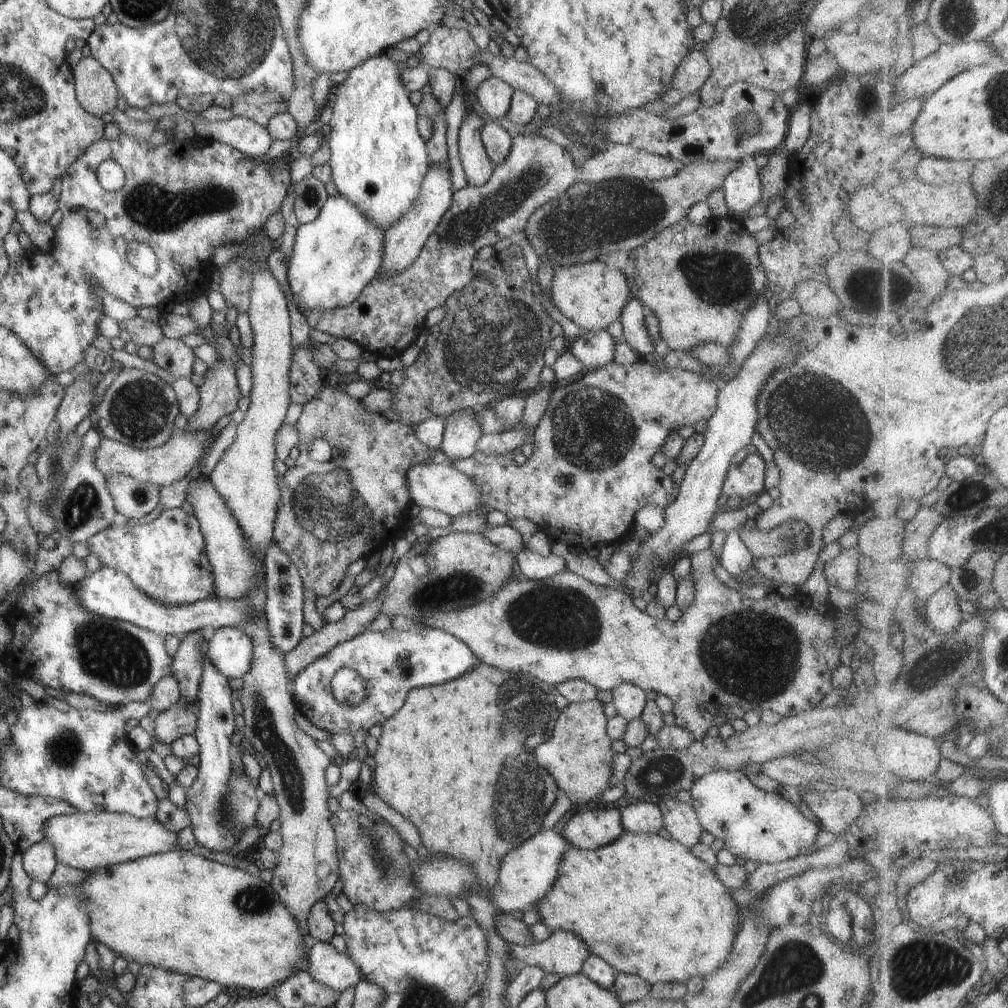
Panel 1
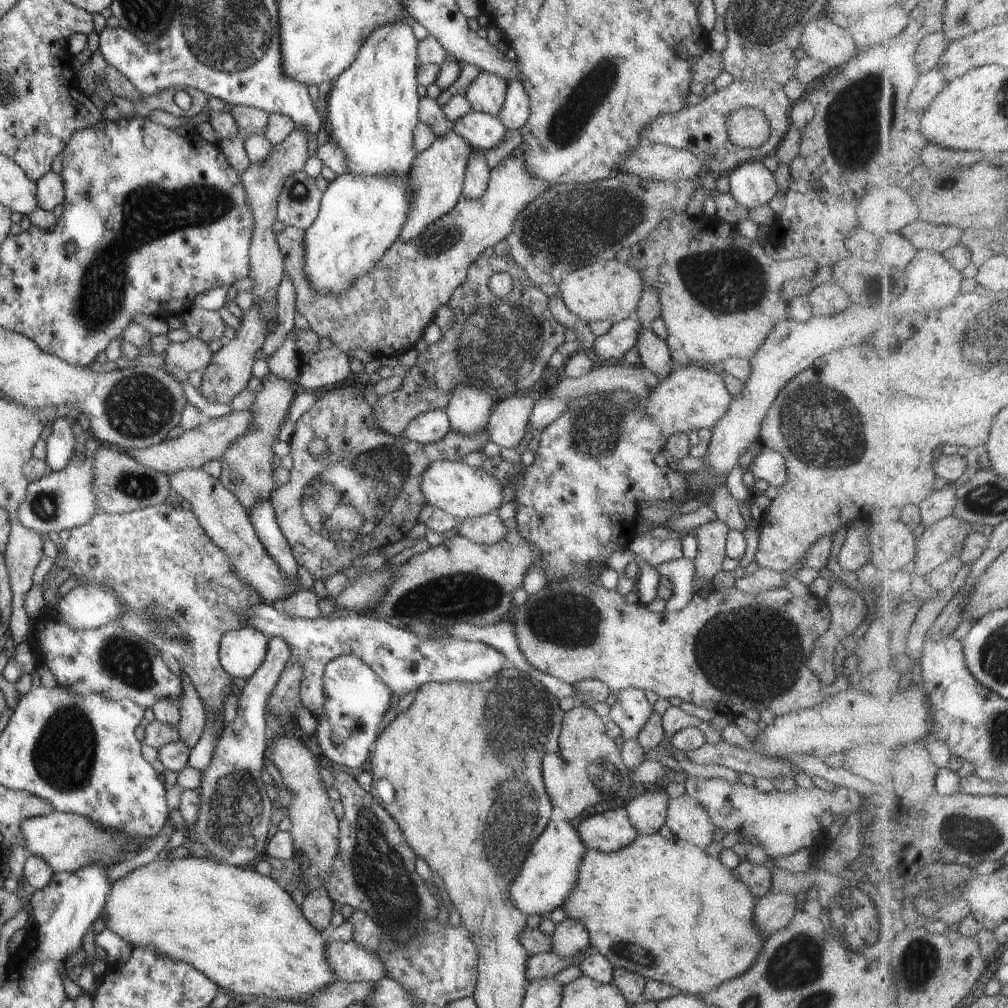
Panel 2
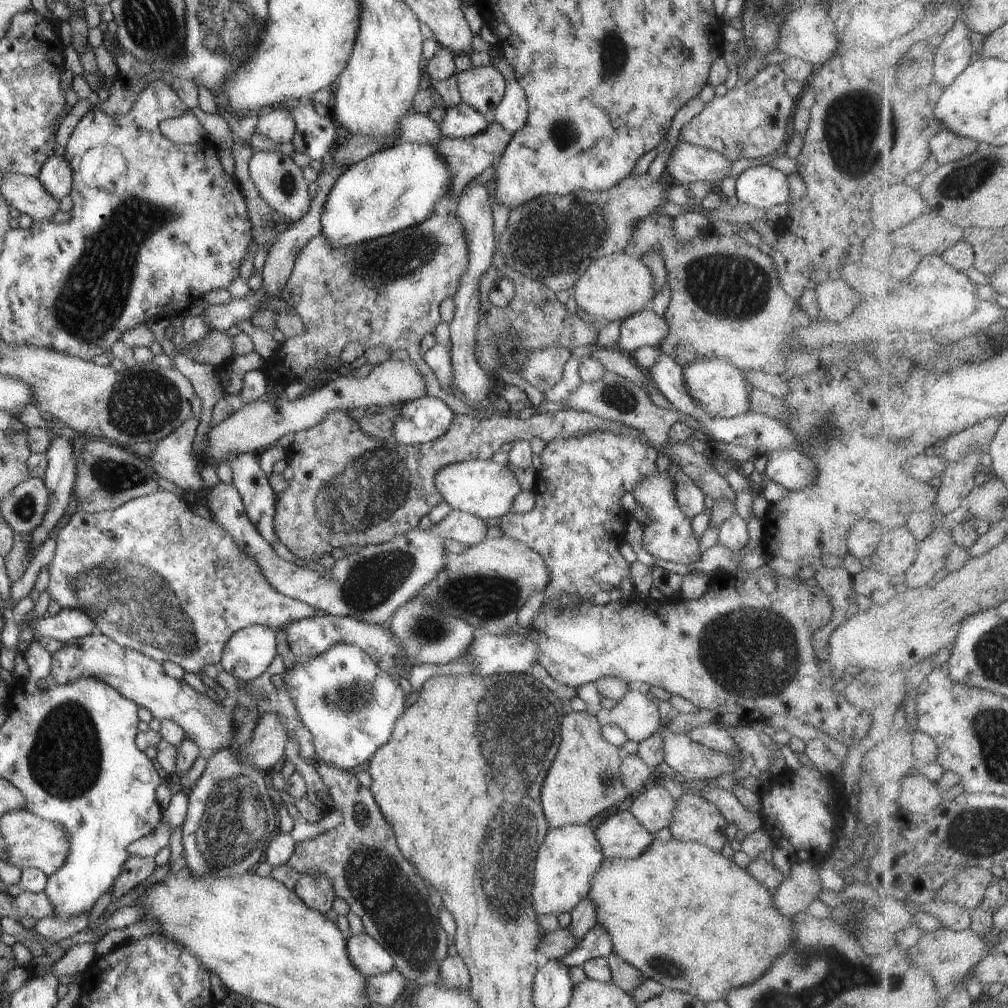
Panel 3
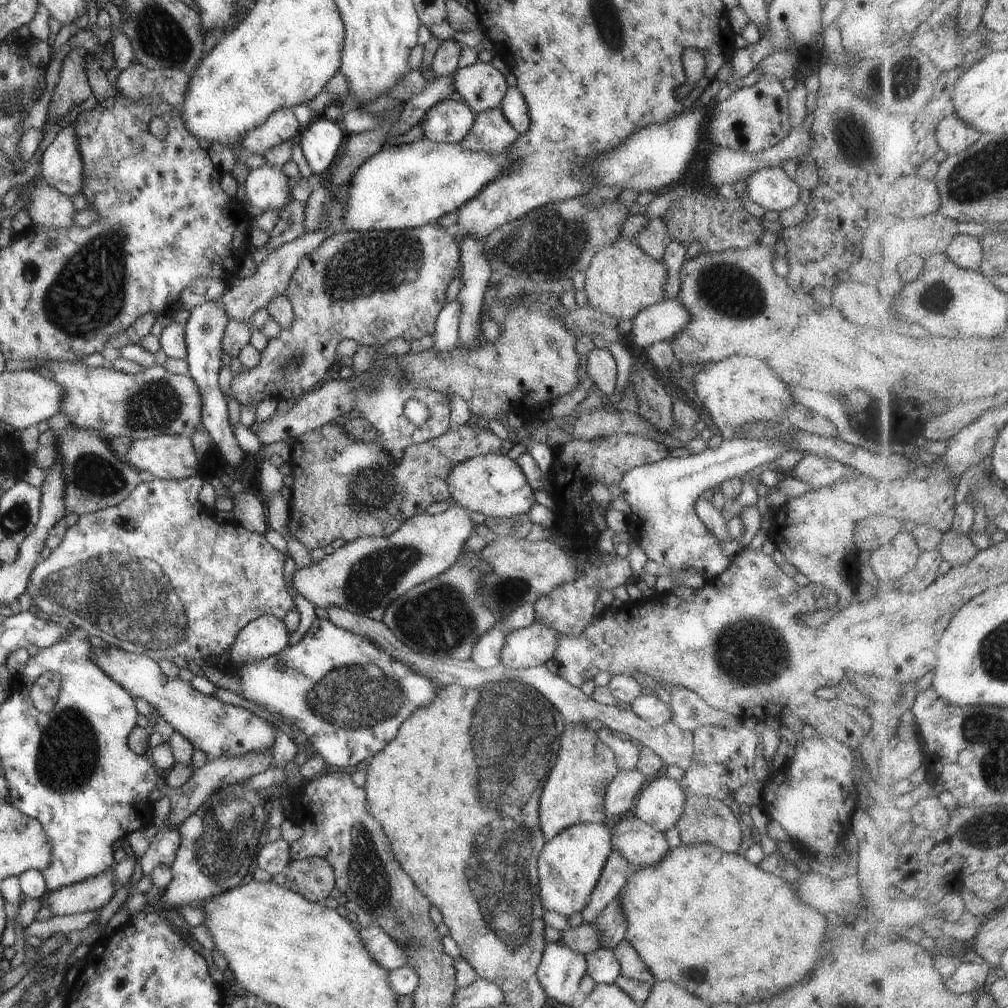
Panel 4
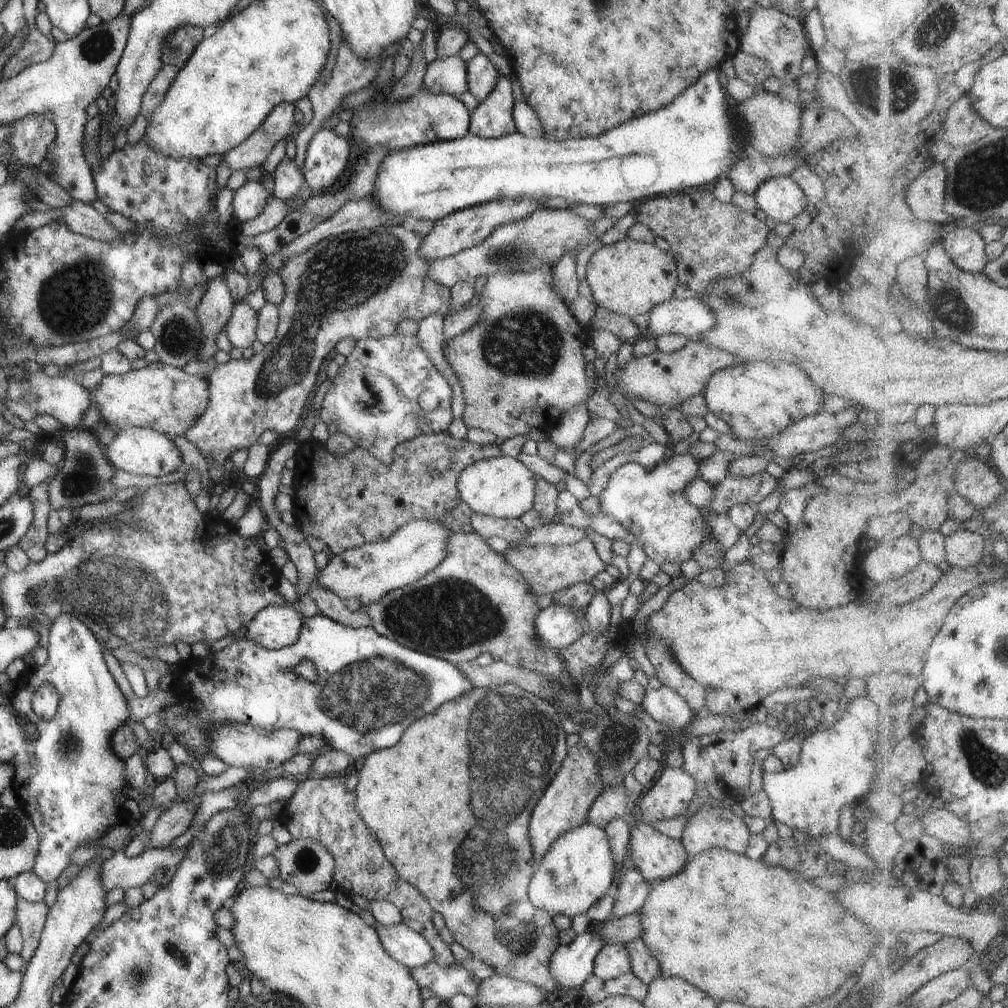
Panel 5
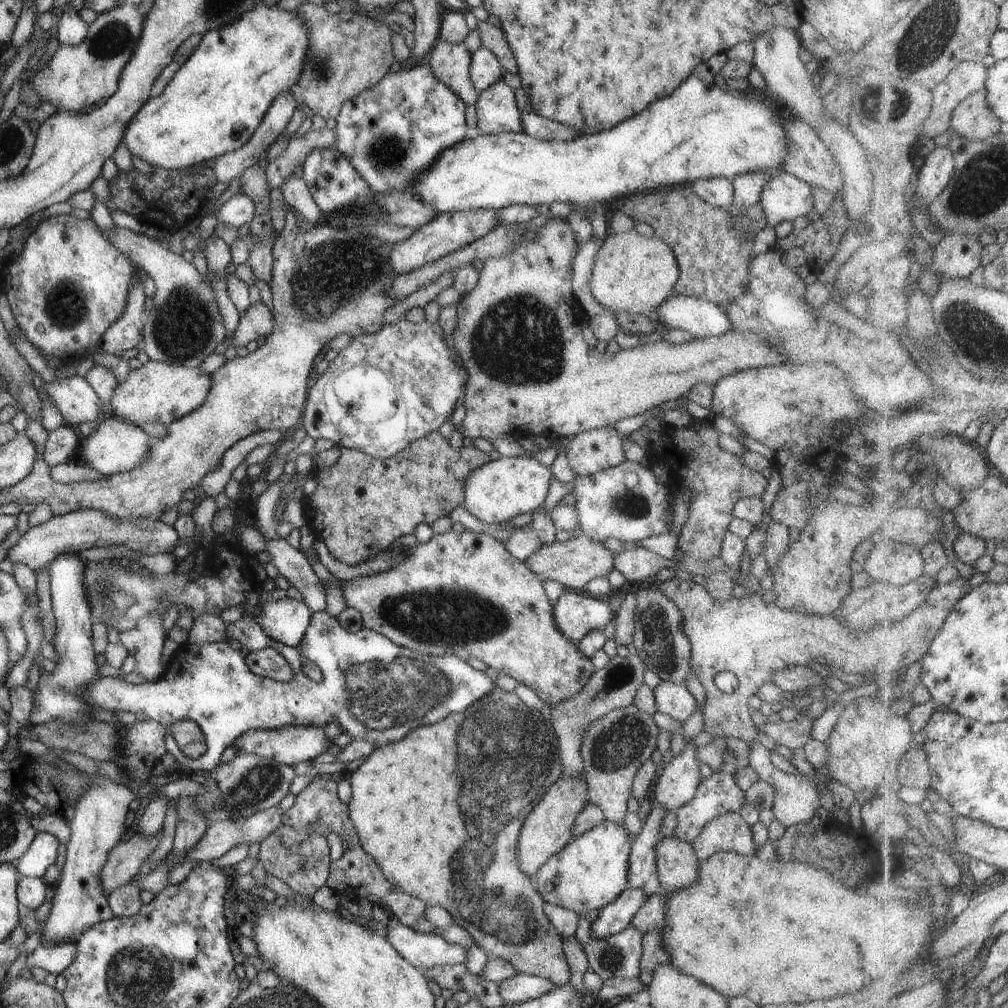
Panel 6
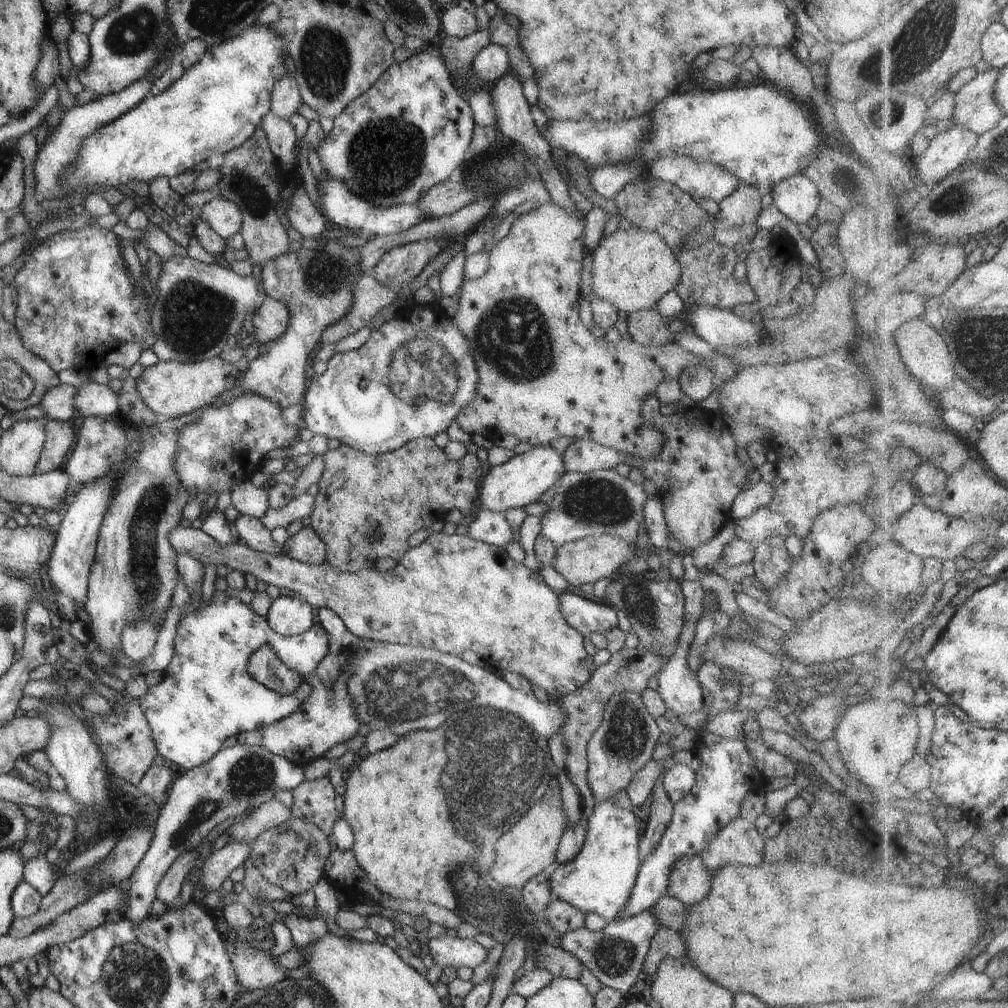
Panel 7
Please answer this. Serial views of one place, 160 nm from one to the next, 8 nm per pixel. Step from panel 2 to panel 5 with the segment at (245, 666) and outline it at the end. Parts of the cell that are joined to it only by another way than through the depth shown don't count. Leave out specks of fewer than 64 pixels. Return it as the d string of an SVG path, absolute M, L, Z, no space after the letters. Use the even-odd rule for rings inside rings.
M294 604L267 605L246 624L243 638L266 649L278 649L296 641L302 622Z

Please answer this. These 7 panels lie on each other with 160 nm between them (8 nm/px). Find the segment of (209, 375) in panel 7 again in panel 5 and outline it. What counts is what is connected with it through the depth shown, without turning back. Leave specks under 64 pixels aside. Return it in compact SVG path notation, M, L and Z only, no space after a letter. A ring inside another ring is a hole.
M155 361L144 368L131 370L120 375L103 375L96 380L94 387L87 387L90 402L99 411L101 423L119 432L129 427L143 427L166 435L184 436L186 430L193 426L200 414L207 408L208 382L203 378L184 373L180 368Z

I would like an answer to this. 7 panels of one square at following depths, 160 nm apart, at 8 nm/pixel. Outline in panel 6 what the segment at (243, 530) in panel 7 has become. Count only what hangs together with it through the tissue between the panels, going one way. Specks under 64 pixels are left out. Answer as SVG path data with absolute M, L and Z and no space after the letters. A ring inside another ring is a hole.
M285 539L265 540L265 550L273 559L272 564L278 568L278 574L283 575L300 592L302 601L311 613L324 611L325 591L306 556L299 549L289 546Z

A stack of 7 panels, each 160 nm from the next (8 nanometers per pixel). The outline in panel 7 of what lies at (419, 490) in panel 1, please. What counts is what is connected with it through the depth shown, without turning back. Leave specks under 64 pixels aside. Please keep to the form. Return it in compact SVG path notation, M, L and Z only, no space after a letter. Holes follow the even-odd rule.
M536 445L531 451L516 454L506 462L490 467L476 493L479 508L475 508L474 511L483 509L501 513L507 508L523 509L528 504L536 502L536 499L552 487L555 480L565 472L559 452L548 445Z

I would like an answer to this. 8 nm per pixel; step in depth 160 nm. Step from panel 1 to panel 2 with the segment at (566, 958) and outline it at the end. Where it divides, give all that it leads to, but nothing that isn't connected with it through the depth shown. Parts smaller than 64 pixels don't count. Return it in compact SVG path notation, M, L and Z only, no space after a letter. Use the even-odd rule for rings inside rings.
M565 917L562 922L556 924L550 936L553 944L552 952L561 958L573 956L590 944L585 926L573 918Z

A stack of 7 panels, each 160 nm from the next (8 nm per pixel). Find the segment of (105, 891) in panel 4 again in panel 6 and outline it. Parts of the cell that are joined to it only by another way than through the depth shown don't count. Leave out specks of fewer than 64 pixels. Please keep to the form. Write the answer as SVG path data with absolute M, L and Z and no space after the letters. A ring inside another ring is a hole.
M278 806L255 812L242 822L213 821L207 825L203 836L186 850L183 861L209 862L223 856L238 844L253 844L262 841L281 822L282 811Z

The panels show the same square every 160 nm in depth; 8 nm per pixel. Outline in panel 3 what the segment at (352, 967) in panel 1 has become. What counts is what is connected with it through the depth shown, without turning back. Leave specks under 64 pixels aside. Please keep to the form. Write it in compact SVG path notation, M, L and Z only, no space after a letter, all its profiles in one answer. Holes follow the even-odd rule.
M366 933L352 935L347 939L347 956L363 976L384 974L394 968L393 960L385 948Z

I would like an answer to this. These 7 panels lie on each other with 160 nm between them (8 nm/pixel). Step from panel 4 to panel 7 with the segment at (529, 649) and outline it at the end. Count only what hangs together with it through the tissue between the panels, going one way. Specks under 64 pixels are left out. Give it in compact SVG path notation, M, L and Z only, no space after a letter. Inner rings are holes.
M565 590L561 592L558 601L565 622L583 637L589 637L591 632L604 634L620 623L615 616L615 608L609 604L588 601L585 597Z

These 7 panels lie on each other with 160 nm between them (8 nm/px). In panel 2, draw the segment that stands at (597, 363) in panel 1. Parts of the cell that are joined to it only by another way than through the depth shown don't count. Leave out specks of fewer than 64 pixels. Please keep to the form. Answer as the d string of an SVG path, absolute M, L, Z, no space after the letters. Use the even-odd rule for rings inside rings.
M634 316L613 322L605 334L595 338L591 352L601 361L611 358L623 359L624 355L637 344L639 330L643 330L643 326Z

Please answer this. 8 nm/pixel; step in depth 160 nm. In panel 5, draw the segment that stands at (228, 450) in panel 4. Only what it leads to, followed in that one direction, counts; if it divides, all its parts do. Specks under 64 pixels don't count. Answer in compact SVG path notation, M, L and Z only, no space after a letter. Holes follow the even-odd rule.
M221 277L207 280L204 294L194 308L202 336L198 346L197 361L212 358L218 350L215 347L215 338L226 325L233 305L231 295Z

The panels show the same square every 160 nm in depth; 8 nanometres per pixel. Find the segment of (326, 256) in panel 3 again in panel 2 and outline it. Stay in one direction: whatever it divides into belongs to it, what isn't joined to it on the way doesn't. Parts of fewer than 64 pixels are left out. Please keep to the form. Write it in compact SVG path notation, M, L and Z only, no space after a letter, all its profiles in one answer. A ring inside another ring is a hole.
M507 156L503 162L490 170L487 188L479 198L469 200L461 195L451 210L447 210L446 214L431 222L409 242L401 242L399 238L393 240L391 246L383 252L383 256L371 266L371 270L361 274L345 292L336 296L317 294L315 290L309 288L303 274L305 230L284 226L283 231L277 234L277 245L283 258L283 272L291 279L294 288L295 311L307 321L309 328L317 334L317 337L327 338L340 352L346 354L348 351L361 349L374 358L397 358L403 352L414 348L416 342L422 338L425 328L434 319L437 308L446 305L454 289L466 278L469 264L482 255L487 247L493 247L505 239L511 232L513 218L527 206L527 202L531 202L535 196L549 188L545 180L533 178L525 172L523 158Z

